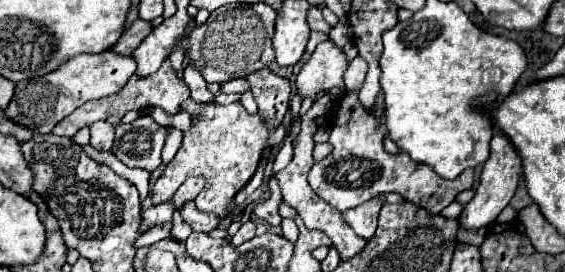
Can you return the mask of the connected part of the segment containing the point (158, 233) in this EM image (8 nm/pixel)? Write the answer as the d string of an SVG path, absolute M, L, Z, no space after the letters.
M164 222L164 224L152 226L148 232L144 232L144 236L140 236L140 238L136 240L136 248L152 246L152 244L168 238L168 236L170 236L170 230L172 230L172 222Z

